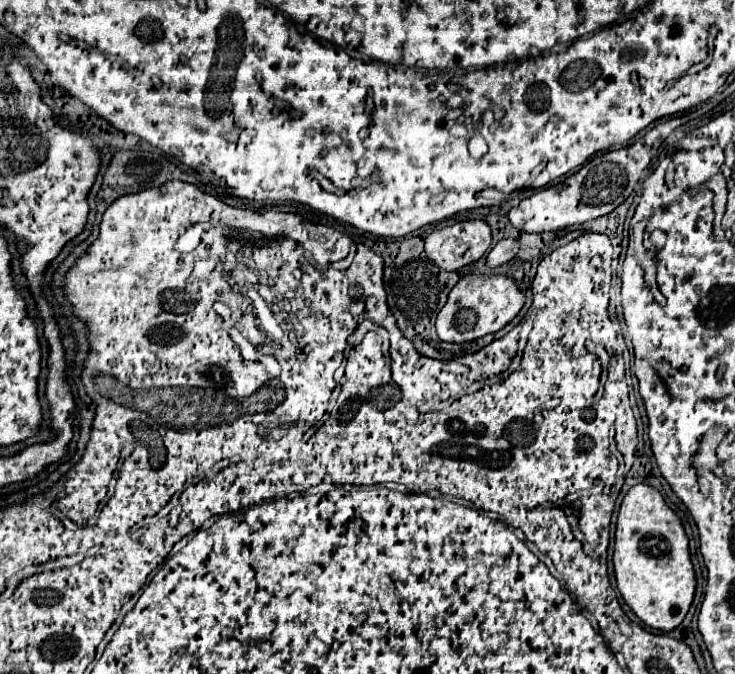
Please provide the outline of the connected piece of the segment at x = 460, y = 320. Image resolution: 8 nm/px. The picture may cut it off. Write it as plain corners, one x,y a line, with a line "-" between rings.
463,276
449,292
447,304
437,316
437,336
445,342
471,342
485,334
501,330
521,310
525,298
515,282
507,276

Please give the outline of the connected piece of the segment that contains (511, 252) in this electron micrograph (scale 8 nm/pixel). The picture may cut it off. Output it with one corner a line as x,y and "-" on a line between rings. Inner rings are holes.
505,238
505,240
499,240
493,250
487,254
487,266
489,268
499,268
503,264
507,264
511,258
515,258
519,250
519,242
513,240
513,238

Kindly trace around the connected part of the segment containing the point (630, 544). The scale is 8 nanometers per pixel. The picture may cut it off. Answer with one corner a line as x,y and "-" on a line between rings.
635,484
621,502
613,568
619,594
643,624
669,632
683,622
695,594
695,570
681,520
651,484

